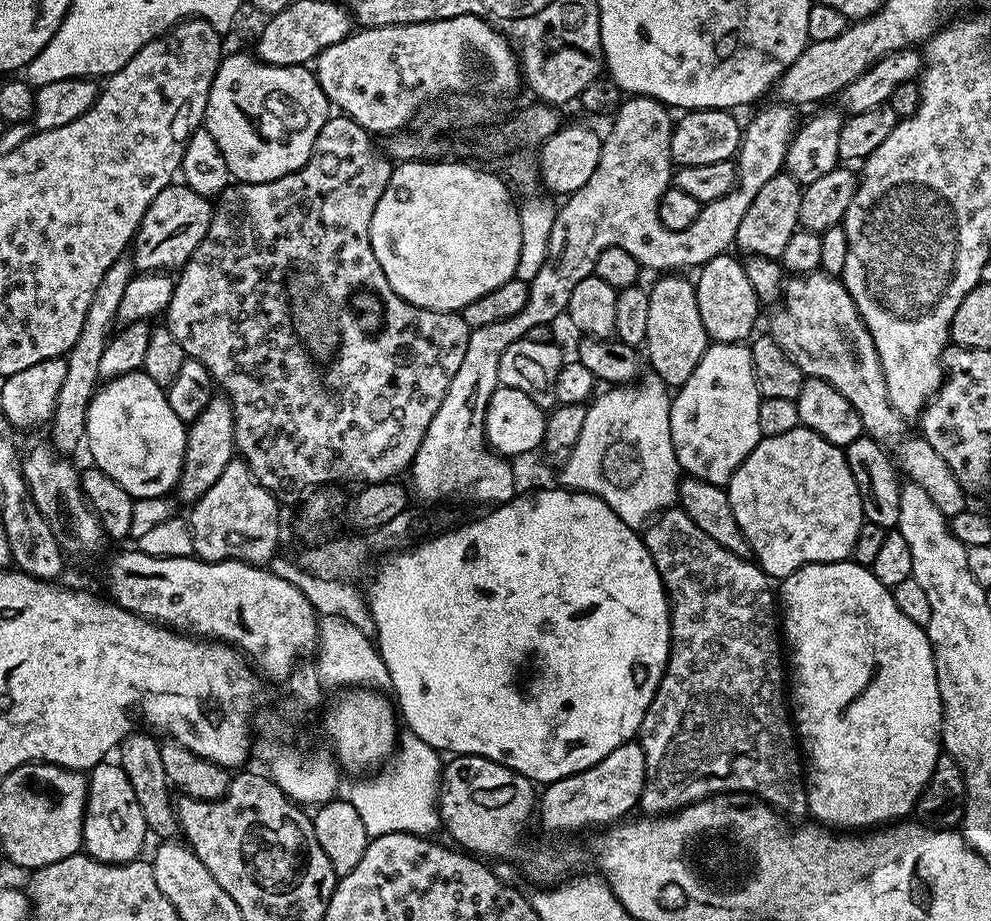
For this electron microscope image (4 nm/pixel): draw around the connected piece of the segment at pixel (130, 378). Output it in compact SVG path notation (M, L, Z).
M143 370L138 372L127 372L121 376L116 376L112 380L101 383L86 414L86 448L92 455L91 463L95 467L102 469L122 490L126 490L133 498L140 496L144 500L152 500L155 496L164 496L171 493L176 487L180 471L182 470L182 458L186 450L186 438L188 430L185 421L170 410L170 402L165 389L154 382Z

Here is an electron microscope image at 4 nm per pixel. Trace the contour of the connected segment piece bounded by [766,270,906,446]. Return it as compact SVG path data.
M823 270L793 275L785 279L782 299L776 306L768 320L767 335L782 346L805 377L834 386L834 390L858 410L867 435L885 446L892 446L903 434L906 421L890 406L878 350L874 350L870 330L866 330L843 279L829 276Z

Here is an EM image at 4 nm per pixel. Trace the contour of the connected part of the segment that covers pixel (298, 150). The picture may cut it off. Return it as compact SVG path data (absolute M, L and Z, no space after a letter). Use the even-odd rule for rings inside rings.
M236 52L233 56L225 55L214 74L202 128L210 134L210 138L214 138L214 142L218 142L218 150L222 150L222 158L226 158L228 175L233 181L241 184L261 184L274 178L282 178L308 161L314 150L314 142L329 115L328 99L311 67L302 64L264 64L255 55L247 56L244 52Z

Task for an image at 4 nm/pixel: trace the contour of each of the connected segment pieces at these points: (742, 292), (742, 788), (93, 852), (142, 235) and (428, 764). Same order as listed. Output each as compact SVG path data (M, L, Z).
M725 254L710 258L710 262L699 269L698 275L700 277L695 277L694 280L698 314L702 314L702 326L706 326L709 341L717 344L739 344L747 341L753 335L752 327L756 324L756 315L762 308L762 302L754 294L750 278L746 278L743 263L739 259L736 261L732 254Z
M679 506L665 508L643 529L644 545L650 550L650 558L654 558L654 566L662 578L664 592L668 596L668 617L672 631L672 645L668 655L668 665L660 679L658 690L642 718L642 726L638 733L638 743L646 754L646 782L642 786L642 794L638 805L644 814L667 814L679 808L690 806L699 800L711 796L719 796L721 792L747 792L749 796L757 796L765 804L771 804L777 812L785 817L809 815L808 789L802 775L802 756L798 751L798 737L790 719L790 704L786 699L786 660L780 657L782 648L782 628L778 623L778 600L774 595L774 584L760 565L751 559L735 556L730 550L718 546L710 534L698 530L691 518Z
M105 762L103 764L95 764L87 773L88 777L88 801L86 802L86 810L84 811L84 842L83 851L87 855L93 856L96 860L101 860L107 864L125 864L131 860L137 859L141 855L140 852L144 848L144 839L149 839L150 833L146 826L146 818L142 818L142 806L138 806L138 798L134 798L134 786L130 786L130 778L126 778L126 770L122 770L119 763Z
M173 182L165 186L158 198L150 202L140 229L130 245L133 265L140 272L163 272L183 268L194 250L198 250L202 238L206 238L206 230L210 230L213 207L213 201L209 197L198 194L183 182Z
M405 731L398 738L398 747L395 749L390 763L380 774L370 778L363 777L352 790L348 793L348 799L354 806L355 810L362 817L365 823L368 836L380 837L382 834L408 832L416 836L432 836L436 830L439 831L442 821L439 812L439 795L440 782L443 775L444 760L441 753L426 742L422 742L422 738L418 738L414 733Z

